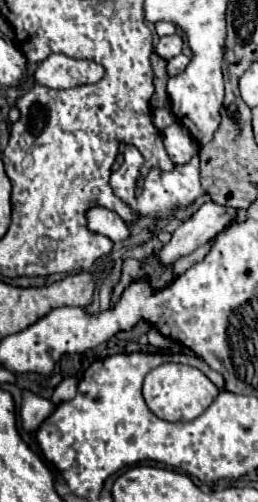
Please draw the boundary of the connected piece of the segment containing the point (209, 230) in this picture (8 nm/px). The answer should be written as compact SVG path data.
M204 202L188 220L184 220L172 234L172 240L162 246L160 258L166 266L172 266L180 256L192 254L198 246L206 244L222 228L236 218L232 206L220 206L216 202Z

